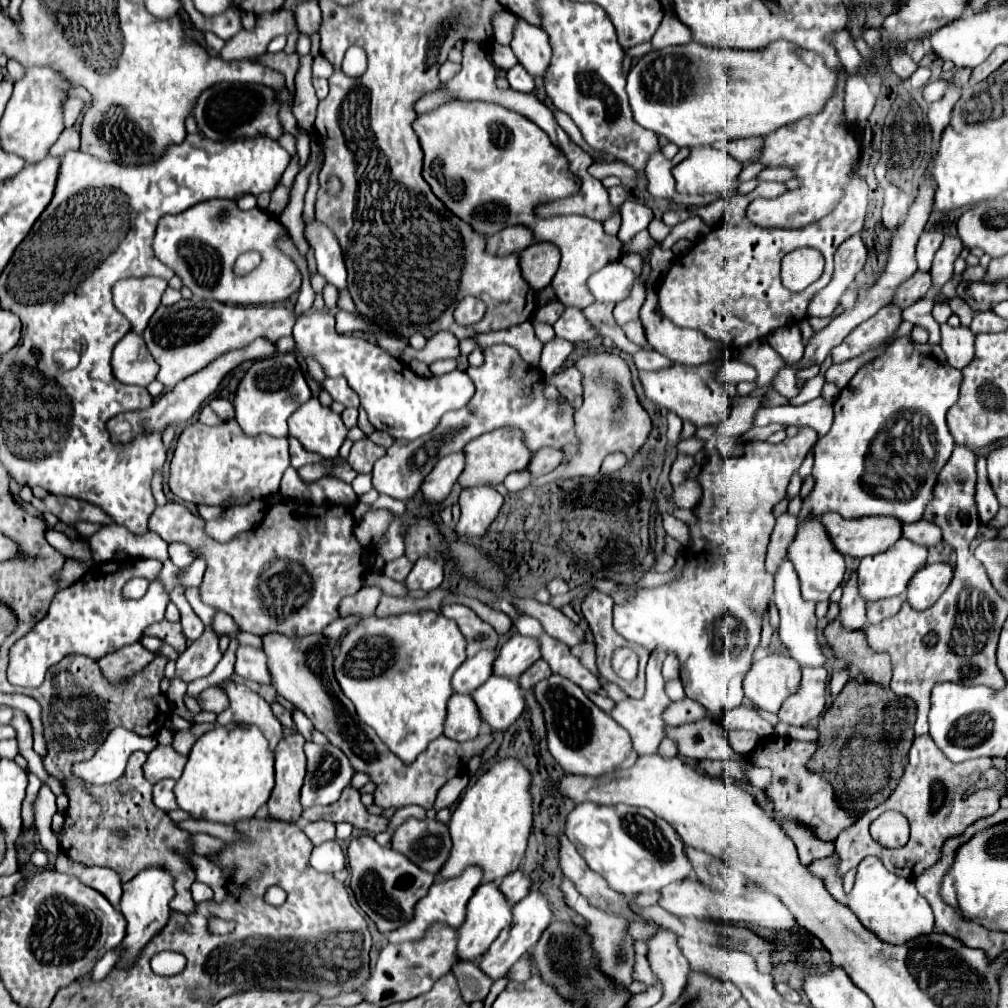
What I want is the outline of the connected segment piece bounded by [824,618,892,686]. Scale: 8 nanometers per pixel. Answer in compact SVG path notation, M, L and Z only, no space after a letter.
M836 618L826 626L824 636L828 644L834 648L836 656L850 666L852 678L864 678L882 686L890 684L892 674L890 656L882 652L872 652L872 648L868 648L868 642L864 638L864 630L848 632L840 624L840 618Z

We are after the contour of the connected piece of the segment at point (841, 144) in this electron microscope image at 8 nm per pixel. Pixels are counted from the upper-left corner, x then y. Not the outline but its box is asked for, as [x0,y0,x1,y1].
[746,76,860,228]

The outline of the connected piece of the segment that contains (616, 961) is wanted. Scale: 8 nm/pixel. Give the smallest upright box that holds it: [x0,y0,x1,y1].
[562,878,634,988]

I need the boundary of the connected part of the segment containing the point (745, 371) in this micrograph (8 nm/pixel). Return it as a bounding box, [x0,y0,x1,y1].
[716,359,756,384]

